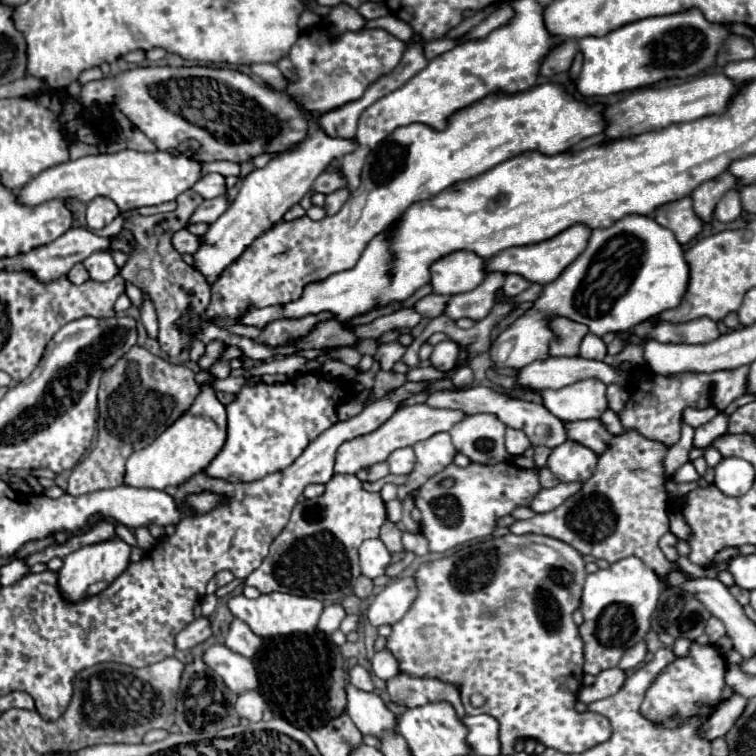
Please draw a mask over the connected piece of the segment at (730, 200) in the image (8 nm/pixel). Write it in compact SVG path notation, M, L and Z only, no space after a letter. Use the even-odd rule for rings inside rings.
M731 189L727 191L727 195L723 195L723 199L717 203L717 209L715 209L715 219L719 221L733 221L741 215L741 199L739 199L739 191L737 189Z

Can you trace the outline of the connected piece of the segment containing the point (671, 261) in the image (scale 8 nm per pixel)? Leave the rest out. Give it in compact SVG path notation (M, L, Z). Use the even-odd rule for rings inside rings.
M627 215L627 217L619 219L619 223L613 223L607 229L591 231L587 249L553 283L543 287L543 293L531 303L531 307L527 307L503 333L499 333L499 337L495 339L495 343L489 349L489 357L491 357L493 365L499 369L507 369L507 367L523 369L533 361L547 359L549 343L559 339L555 335L555 331L549 327L551 319L555 319L555 317L565 317L575 323L585 323L589 327L589 333L593 333L597 337L603 337L605 333L629 331L635 325L643 323L645 319L655 317L661 311L677 307L685 295L687 281L689 281L689 265L683 257L683 249L681 249L679 241L675 239L675 235L649 217ZM497 347L505 347L505 363L499 361Z

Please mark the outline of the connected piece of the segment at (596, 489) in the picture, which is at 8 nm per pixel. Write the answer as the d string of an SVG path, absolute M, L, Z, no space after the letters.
M625 431L625 435L611 439L609 449L599 457L597 473L585 481L581 493L569 497L555 511L517 521L509 531L515 535L547 535L575 547L581 555L593 555L595 549L595 559L605 559L609 563L635 555L663 579L665 573L675 567L657 547L657 541L669 531L667 493L663 487L667 481L663 475L665 453L665 445L649 441L637 431Z

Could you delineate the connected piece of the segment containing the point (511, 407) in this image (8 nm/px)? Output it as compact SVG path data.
M469 387L469 389L453 389L453 391L441 391L441 393L431 393L427 399L427 405L431 407L443 407L443 409L457 409L463 411L465 415L475 415L475 413L493 413L497 415L507 427L521 429L531 445L545 445L549 449L561 445L567 441L567 427L561 419L555 419L541 403L535 401L525 401L517 397L509 397L501 391L489 389L489 387Z

